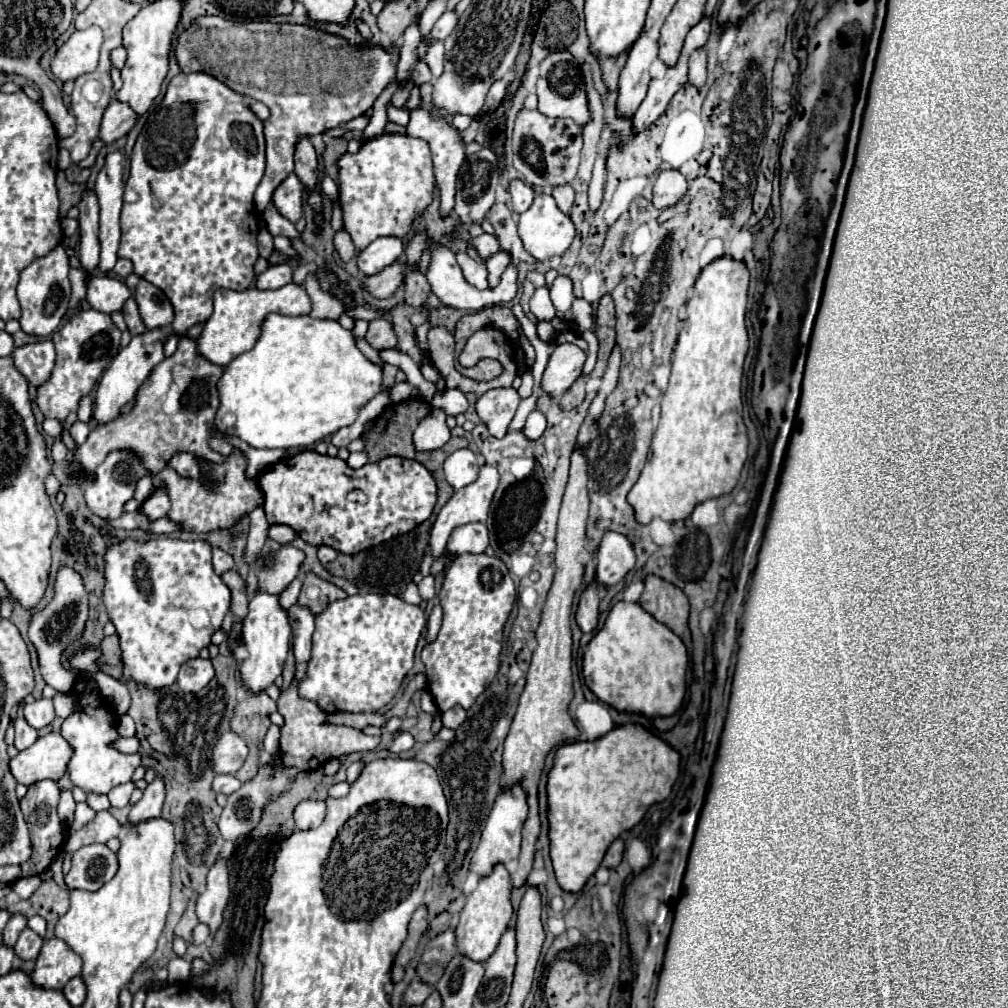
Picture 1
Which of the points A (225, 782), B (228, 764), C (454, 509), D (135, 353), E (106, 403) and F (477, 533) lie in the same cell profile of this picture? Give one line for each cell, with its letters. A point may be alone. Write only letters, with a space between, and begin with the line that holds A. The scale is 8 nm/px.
A
B
C
D E
F

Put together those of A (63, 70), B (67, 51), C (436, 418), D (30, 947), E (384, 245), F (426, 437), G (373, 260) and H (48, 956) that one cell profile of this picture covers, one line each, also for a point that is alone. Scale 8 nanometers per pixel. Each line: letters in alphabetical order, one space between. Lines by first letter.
A B
C F
D
E G
H

